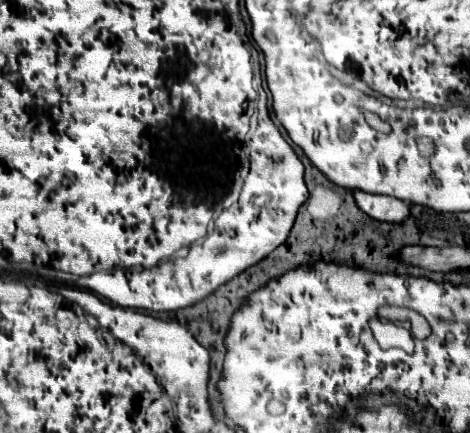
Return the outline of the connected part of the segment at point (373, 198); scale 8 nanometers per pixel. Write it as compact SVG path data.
M354 190L354 198L360 210L364 210L370 218L390 224L402 224L410 216L410 204L396 200L392 196L366 194L362 190Z

